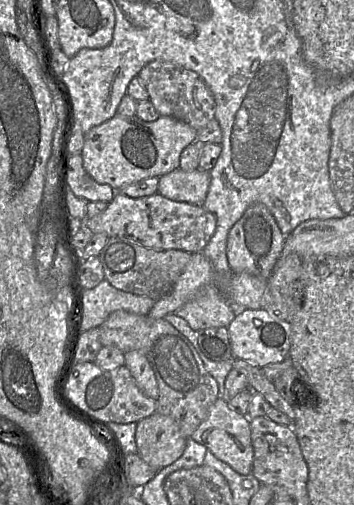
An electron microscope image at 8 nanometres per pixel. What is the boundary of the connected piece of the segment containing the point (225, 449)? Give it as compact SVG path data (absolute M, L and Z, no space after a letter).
M218 397L216 399L211 405L207 417L190 438L204 445L216 458L228 464L237 473L252 474L254 452L250 419L235 411L229 404L229 398Z

